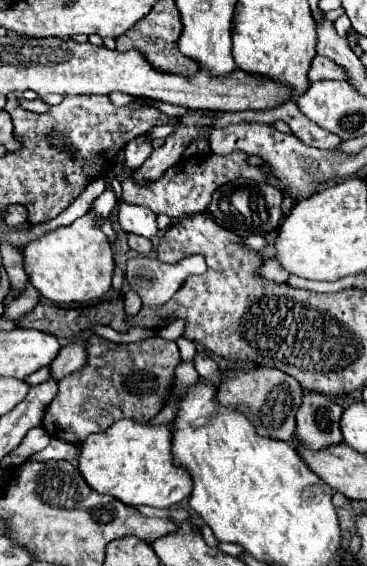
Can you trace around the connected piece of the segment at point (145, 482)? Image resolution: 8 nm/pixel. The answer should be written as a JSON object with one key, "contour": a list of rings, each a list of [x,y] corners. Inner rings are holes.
{"contour":[[[120,419],[106,431],[90,435],[82,443],[78,471],[96,493],[112,495],[126,505],[148,505],[168,509],[192,493],[192,477],[186,469],[172,463],[172,427],[144,425],[132,419]]]}

